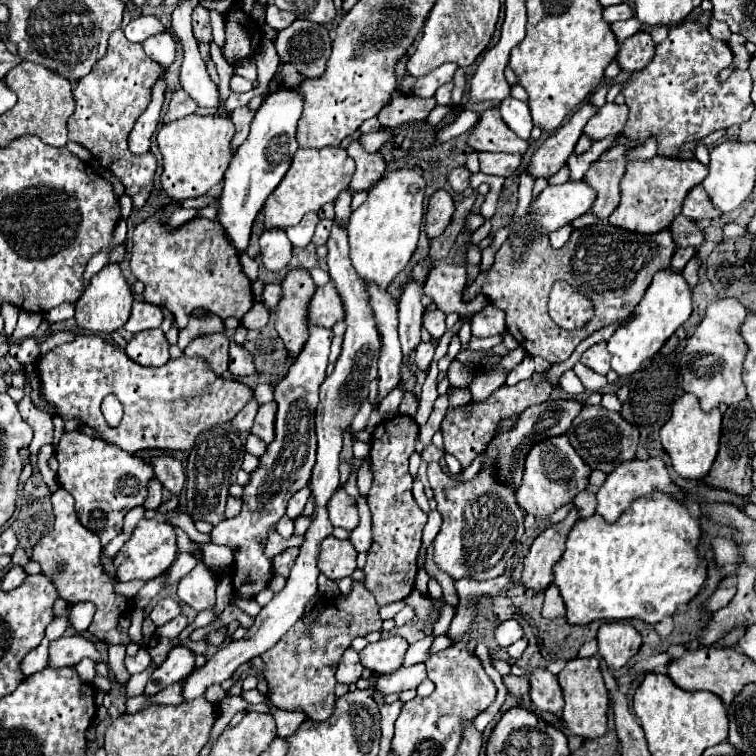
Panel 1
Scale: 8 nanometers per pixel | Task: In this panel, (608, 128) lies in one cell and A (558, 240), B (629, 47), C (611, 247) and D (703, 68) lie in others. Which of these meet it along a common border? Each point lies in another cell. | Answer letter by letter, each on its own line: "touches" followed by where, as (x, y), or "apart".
A: apart
B: apart
C: apart
D: touches (626, 118)

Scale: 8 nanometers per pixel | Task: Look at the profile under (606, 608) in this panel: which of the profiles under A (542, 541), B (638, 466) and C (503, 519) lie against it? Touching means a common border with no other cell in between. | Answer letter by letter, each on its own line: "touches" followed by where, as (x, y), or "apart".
A: touches (564, 549)
B: touches (630, 505)
C: apart

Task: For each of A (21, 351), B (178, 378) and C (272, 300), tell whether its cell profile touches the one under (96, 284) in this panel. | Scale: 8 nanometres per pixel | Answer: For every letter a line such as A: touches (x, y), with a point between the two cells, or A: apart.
A: apart
B: touches (95, 333)
C: apart

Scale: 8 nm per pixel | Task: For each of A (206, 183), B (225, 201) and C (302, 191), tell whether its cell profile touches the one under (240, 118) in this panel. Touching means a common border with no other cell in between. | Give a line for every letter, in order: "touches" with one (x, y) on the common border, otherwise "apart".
A: touches (234, 133)
B: touches (248, 132)
C: apart

